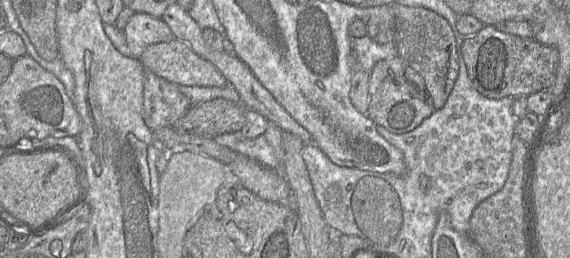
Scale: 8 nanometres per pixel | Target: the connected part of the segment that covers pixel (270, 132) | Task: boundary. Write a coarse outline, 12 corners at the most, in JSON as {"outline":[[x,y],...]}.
{"outline":[[268,122],[263,135],[240,130],[213,139],[238,154],[282,172],[283,133]]}

